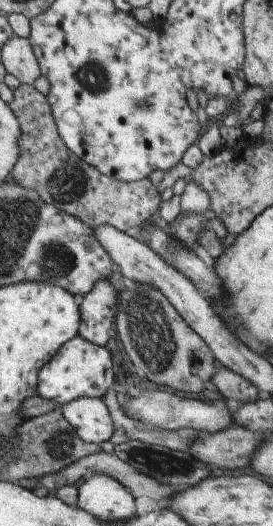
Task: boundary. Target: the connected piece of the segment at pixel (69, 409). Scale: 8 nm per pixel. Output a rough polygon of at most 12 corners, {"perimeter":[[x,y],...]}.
{"perimeter":[[81,397],[61,410],[87,442],[113,436],[103,397]]}

